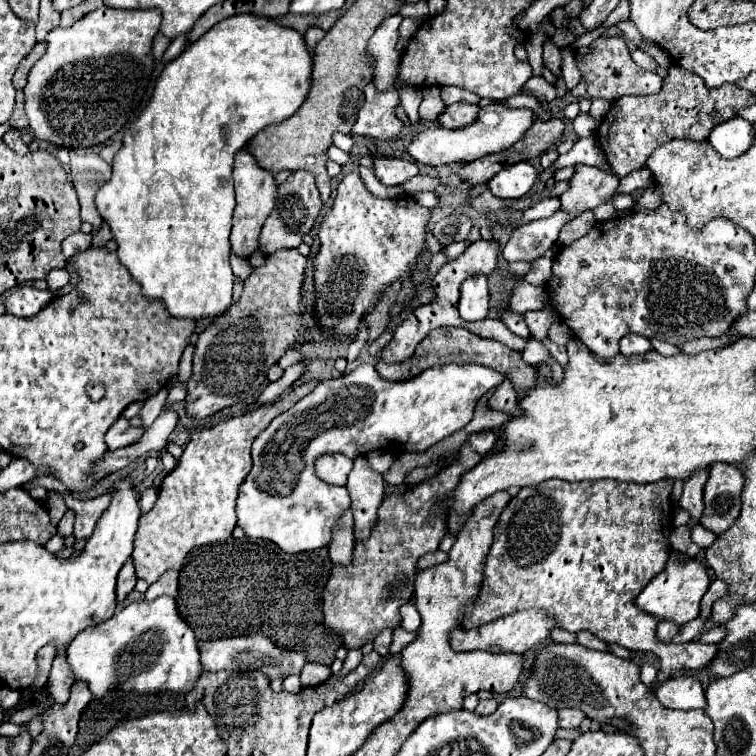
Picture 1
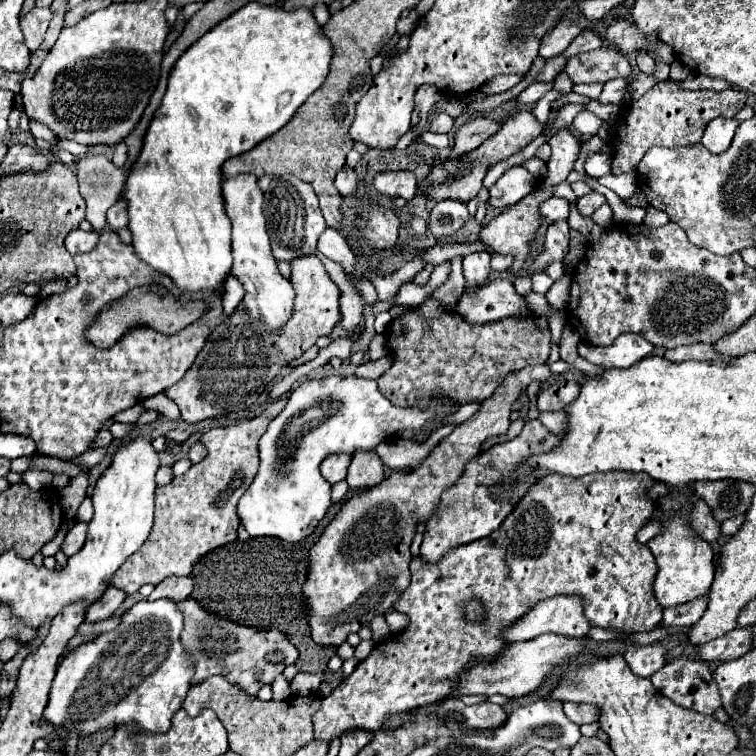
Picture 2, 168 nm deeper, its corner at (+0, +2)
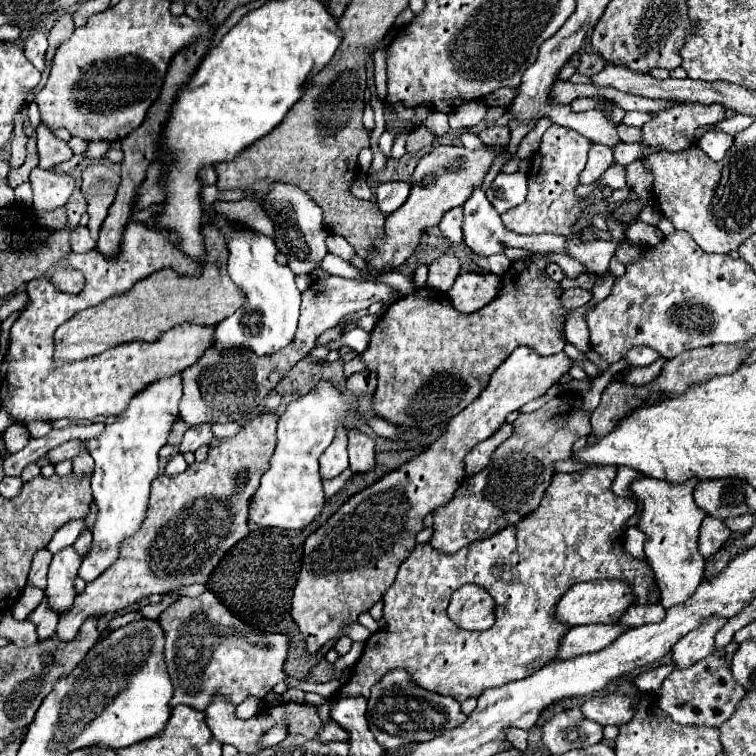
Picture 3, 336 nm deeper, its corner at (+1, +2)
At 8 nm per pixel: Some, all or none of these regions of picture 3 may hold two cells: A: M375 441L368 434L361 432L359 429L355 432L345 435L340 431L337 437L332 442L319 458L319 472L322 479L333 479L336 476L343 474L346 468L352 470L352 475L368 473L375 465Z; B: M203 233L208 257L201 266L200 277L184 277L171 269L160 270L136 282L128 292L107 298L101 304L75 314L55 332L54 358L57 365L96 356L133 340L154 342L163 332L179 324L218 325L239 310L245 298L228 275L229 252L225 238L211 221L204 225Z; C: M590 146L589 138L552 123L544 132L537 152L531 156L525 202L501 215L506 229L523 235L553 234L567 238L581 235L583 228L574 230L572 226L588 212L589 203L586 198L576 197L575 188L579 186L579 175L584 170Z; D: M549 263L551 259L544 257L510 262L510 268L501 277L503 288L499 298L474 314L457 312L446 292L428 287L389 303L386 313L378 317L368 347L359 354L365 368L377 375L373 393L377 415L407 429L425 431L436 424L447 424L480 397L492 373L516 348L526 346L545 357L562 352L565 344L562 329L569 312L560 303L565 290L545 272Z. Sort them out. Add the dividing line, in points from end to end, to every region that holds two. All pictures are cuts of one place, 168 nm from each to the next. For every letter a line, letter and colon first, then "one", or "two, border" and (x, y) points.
A: two, border (347, 435), (346, 450), (349, 465)
B: one
C: one
D: one

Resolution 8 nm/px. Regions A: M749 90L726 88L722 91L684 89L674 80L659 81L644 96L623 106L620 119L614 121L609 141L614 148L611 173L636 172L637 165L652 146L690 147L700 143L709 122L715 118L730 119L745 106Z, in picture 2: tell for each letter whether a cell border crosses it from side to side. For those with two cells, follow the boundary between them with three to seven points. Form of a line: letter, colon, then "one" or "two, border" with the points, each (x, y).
A: one

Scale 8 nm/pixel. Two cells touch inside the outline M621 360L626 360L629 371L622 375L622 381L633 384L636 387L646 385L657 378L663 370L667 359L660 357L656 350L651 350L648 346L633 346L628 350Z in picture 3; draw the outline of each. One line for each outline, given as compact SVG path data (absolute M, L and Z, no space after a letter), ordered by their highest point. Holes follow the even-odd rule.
M633 346L628 350L621 360L626 360L630 367L646 367L657 361L660 358L660 354L656 353L656 350L651 350L648 346Z
M660 357L649 366L630 367L629 371L621 376L622 381L628 384L633 384L636 387L646 385L657 378L657 375L659 375L660 371L663 370L663 366L666 362L666 358Z

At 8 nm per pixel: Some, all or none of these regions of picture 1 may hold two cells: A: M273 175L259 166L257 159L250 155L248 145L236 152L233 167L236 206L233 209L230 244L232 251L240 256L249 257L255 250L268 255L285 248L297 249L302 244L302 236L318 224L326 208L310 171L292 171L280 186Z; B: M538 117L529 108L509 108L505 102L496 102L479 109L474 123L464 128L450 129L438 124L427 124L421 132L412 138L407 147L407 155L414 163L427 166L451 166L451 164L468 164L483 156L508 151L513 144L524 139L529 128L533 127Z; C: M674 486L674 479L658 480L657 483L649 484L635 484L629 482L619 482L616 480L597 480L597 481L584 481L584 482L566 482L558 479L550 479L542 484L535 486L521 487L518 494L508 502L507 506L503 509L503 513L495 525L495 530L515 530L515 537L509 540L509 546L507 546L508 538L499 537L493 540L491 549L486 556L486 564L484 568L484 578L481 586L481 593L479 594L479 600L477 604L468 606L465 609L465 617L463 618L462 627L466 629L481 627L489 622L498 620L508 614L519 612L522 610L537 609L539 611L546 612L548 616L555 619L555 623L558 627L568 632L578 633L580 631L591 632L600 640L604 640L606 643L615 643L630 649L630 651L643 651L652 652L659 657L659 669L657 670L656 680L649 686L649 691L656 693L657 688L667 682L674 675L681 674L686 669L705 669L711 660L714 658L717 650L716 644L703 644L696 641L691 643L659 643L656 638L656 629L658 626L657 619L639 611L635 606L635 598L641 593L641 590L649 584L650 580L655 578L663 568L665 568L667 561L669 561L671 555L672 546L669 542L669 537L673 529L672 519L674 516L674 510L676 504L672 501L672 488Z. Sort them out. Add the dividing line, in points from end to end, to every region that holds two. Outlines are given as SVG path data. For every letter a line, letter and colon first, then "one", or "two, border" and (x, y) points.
A: two, border (279, 186), (275, 197), (275, 204), (261, 226), (257, 238), (258, 249)
B: one
C: one

